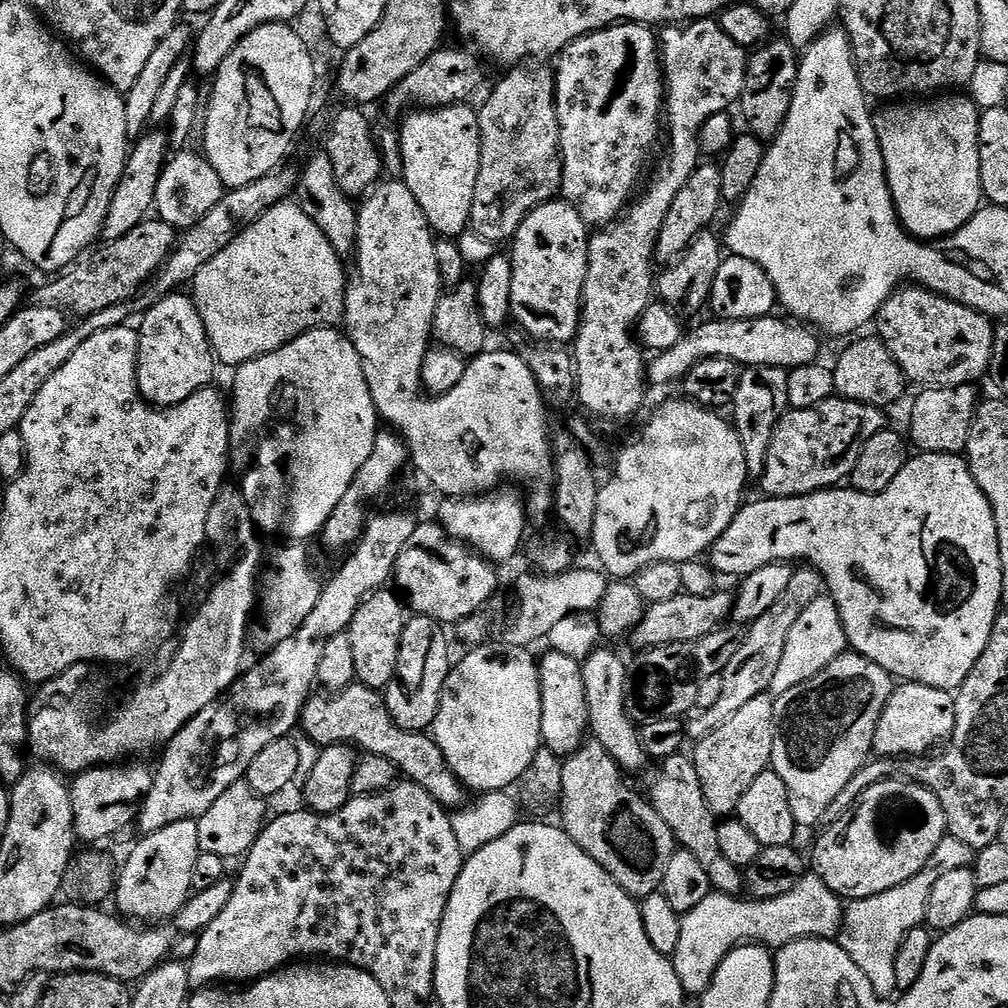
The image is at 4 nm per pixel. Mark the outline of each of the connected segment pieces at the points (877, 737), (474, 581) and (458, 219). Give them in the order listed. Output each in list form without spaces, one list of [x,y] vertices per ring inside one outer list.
[[[904,682],[893,691],[892,697],[886,702],[884,713],[878,718],[878,726],[874,730],[874,738],[872,739],[872,751],[877,757],[879,755],[924,756],[931,748],[938,747],[937,749],[939,749],[941,745],[951,740],[955,725],[956,702],[952,692],[944,692],[941,688]]]
[[[420,522],[417,523],[414,535],[410,537],[410,542],[406,542],[406,550],[402,550],[402,554],[398,554],[394,584],[397,584],[395,587],[406,597],[407,603],[415,615],[429,616],[442,625],[455,626],[465,620],[467,616],[477,615],[481,611],[480,607],[495,594],[496,572],[491,567],[495,568],[485,557],[453,540],[443,524]]]
[[[461,102],[450,108],[416,110],[403,117],[400,128],[400,160],[404,163],[402,183],[422,206],[428,227],[440,238],[460,238],[469,231],[474,206],[474,186],[478,186],[478,166],[480,165],[480,118],[475,107]]]

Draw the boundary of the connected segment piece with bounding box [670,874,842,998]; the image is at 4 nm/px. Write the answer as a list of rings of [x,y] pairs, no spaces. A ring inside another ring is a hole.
[[[805,874],[793,883],[782,895],[772,899],[745,898],[740,900],[736,896],[727,896],[725,892],[713,891],[694,910],[683,913],[680,918],[680,937],[676,951],[670,959],[678,978],[682,982],[684,991],[689,997],[696,998],[703,994],[712,985],[712,976],[718,970],[718,966],[726,958],[726,954],[734,948],[740,947],[745,942],[759,942],[765,946],[783,946],[792,940],[827,940],[835,937],[840,928],[840,904],[841,897],[833,894],[822,882],[822,878],[815,874]]]

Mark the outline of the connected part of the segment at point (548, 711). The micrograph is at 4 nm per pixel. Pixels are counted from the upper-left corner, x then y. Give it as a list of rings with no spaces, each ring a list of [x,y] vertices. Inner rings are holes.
[[[548,650],[539,661],[540,689],[542,690],[542,734],[540,739],[545,749],[549,748],[559,758],[572,756],[585,743],[590,732],[588,702],[584,685],[584,670],[581,661],[566,658]]]

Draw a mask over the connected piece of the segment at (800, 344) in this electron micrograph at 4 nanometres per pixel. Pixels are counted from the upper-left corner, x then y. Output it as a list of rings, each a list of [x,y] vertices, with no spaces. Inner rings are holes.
[[[780,314],[762,318],[738,318],[737,320],[708,318],[701,328],[696,328],[693,332],[691,329],[685,334],[678,342],[678,346],[670,346],[670,350],[655,353],[647,361],[646,376],[651,383],[653,380],[656,384],[668,384],[671,380],[680,382],[689,370],[706,358],[726,358],[745,369],[754,367],[772,367],[783,370],[801,368],[807,364],[817,363],[821,359],[819,338],[821,339],[809,325],[803,322],[793,322]]]

